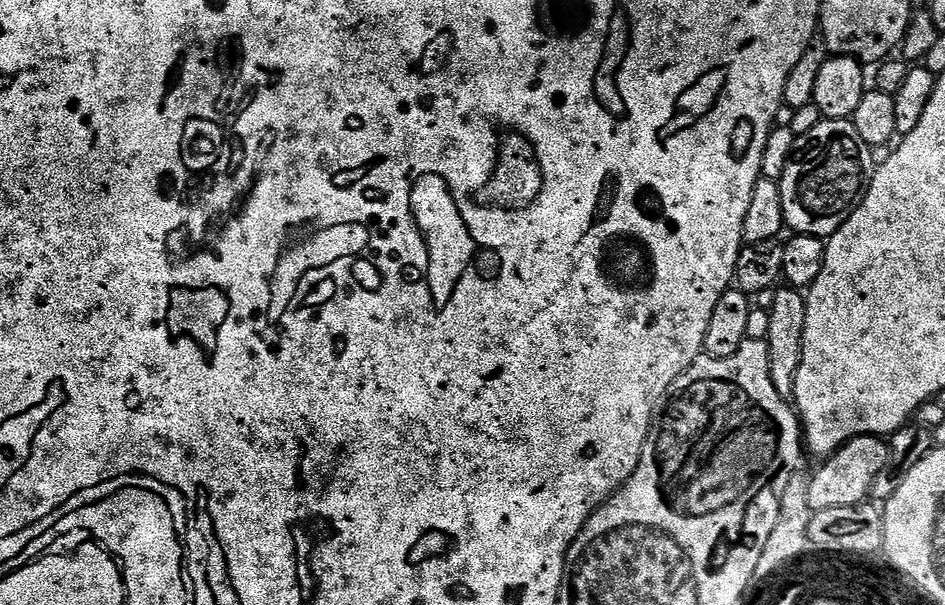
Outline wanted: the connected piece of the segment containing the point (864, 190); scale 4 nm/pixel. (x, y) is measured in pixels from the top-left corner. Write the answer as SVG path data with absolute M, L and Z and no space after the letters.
M820 119L818 126L810 130L810 134L802 134L796 138L796 149L788 161L783 176L778 183L782 194L782 210L784 223L795 235L833 236L841 226L858 210L858 206L866 198L872 185L872 176L876 173L878 160L875 160L874 150L866 142L862 142L862 134L852 125L851 119L826 120Z

